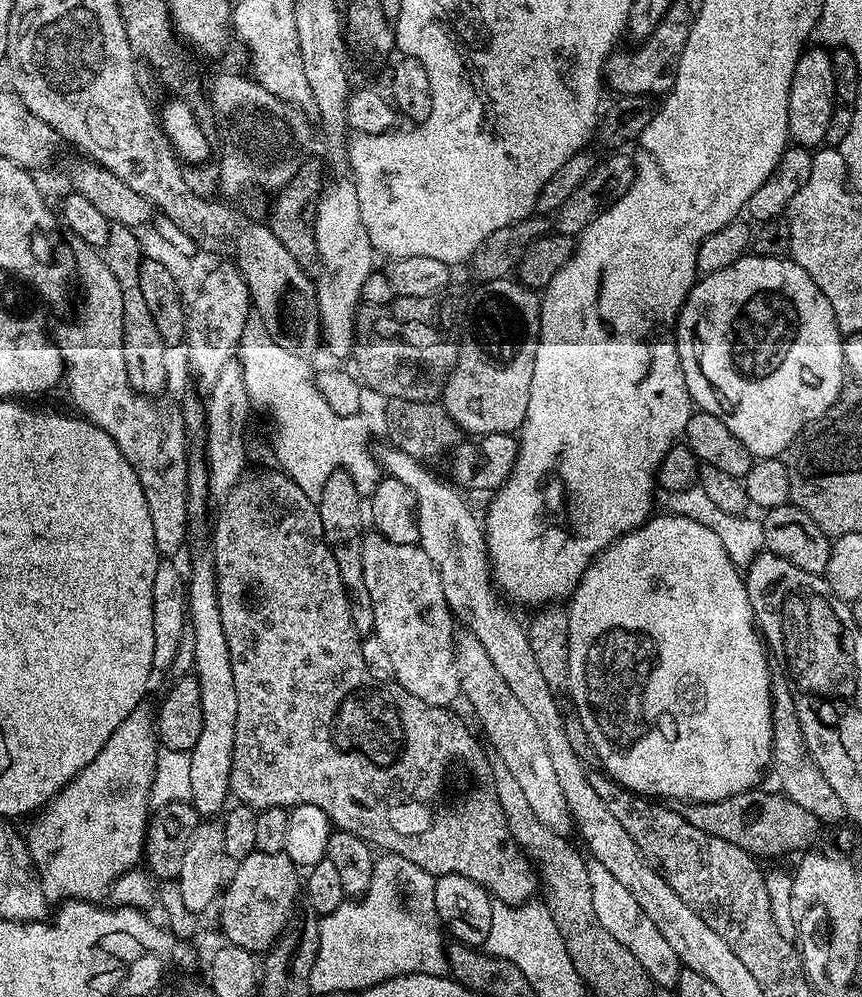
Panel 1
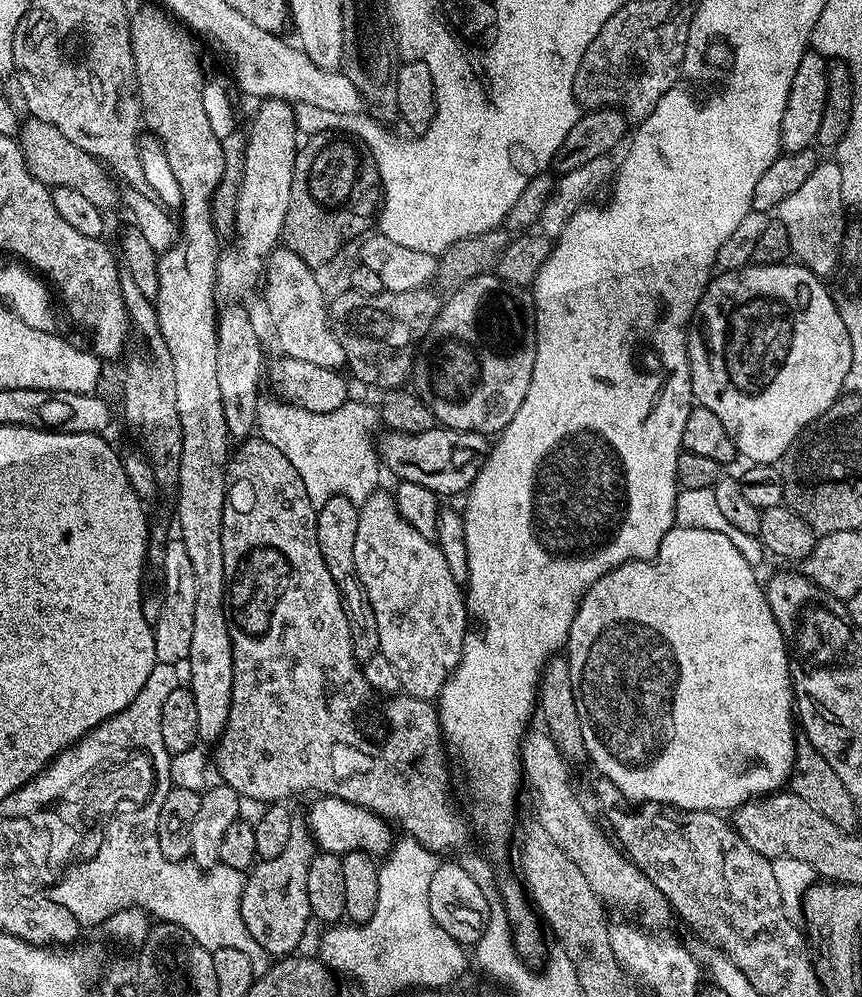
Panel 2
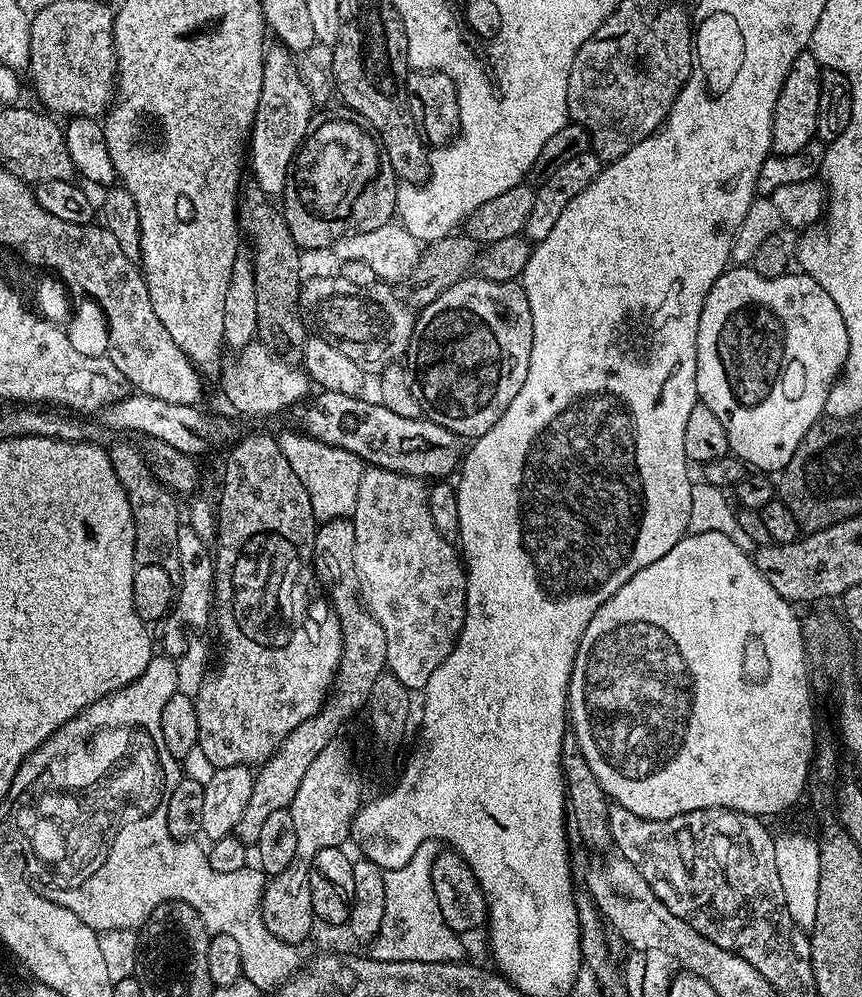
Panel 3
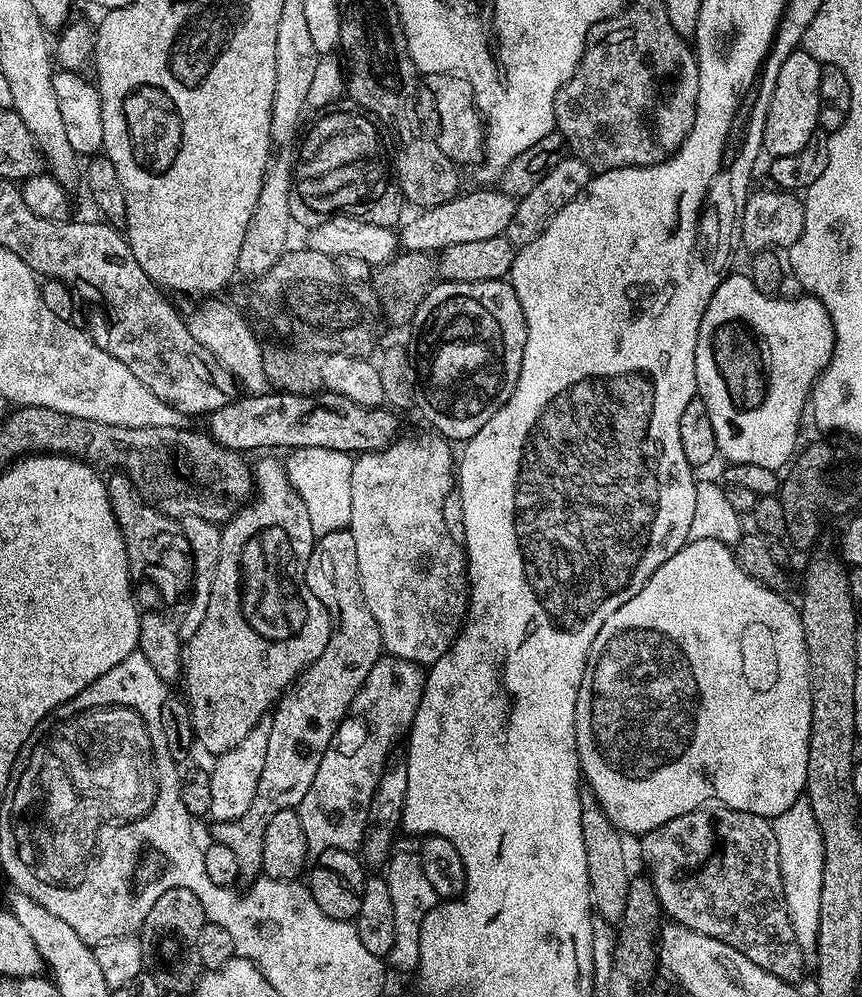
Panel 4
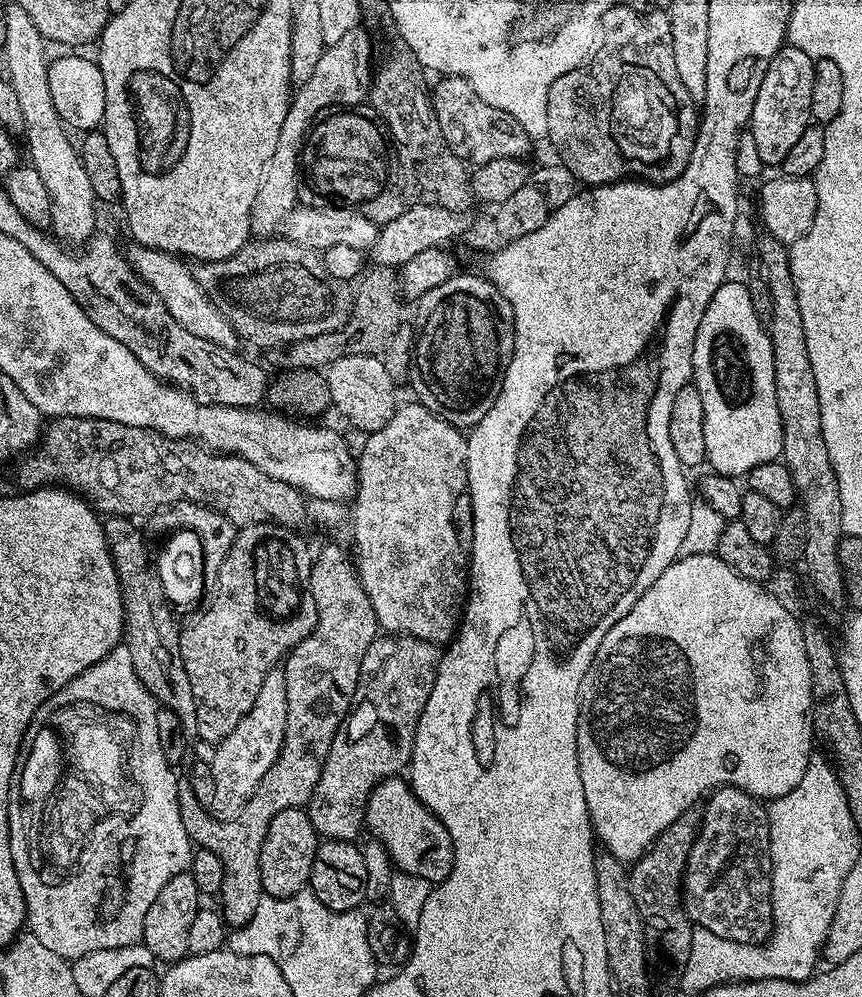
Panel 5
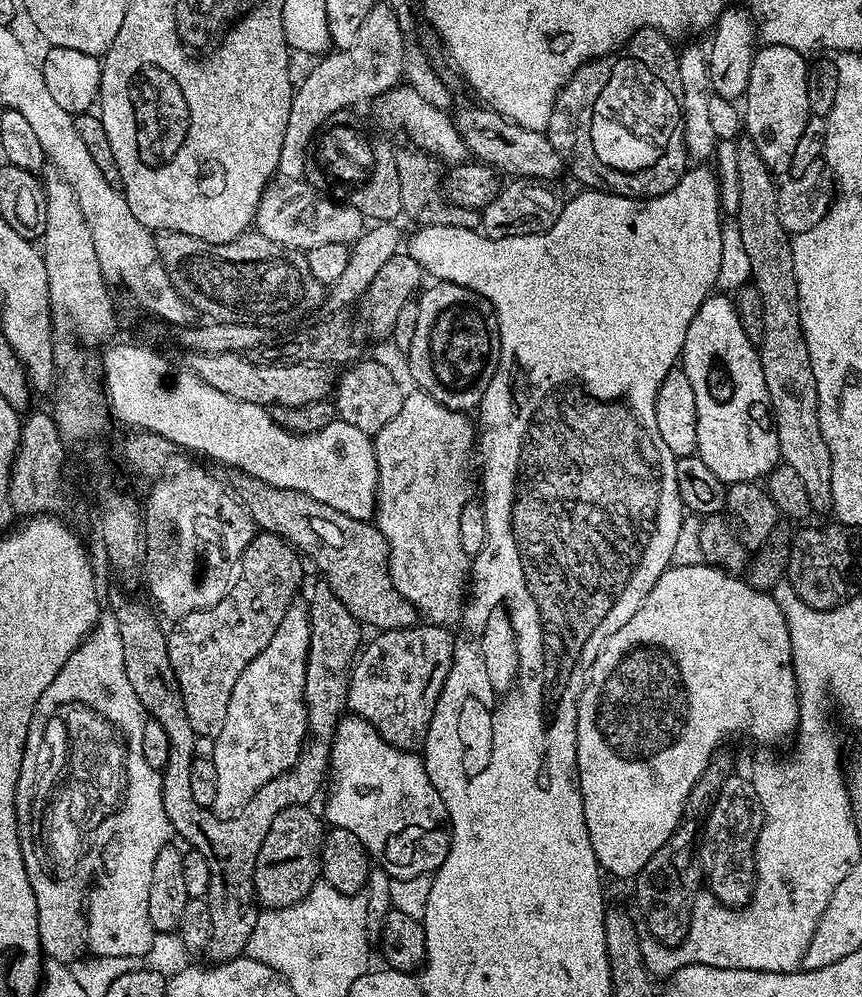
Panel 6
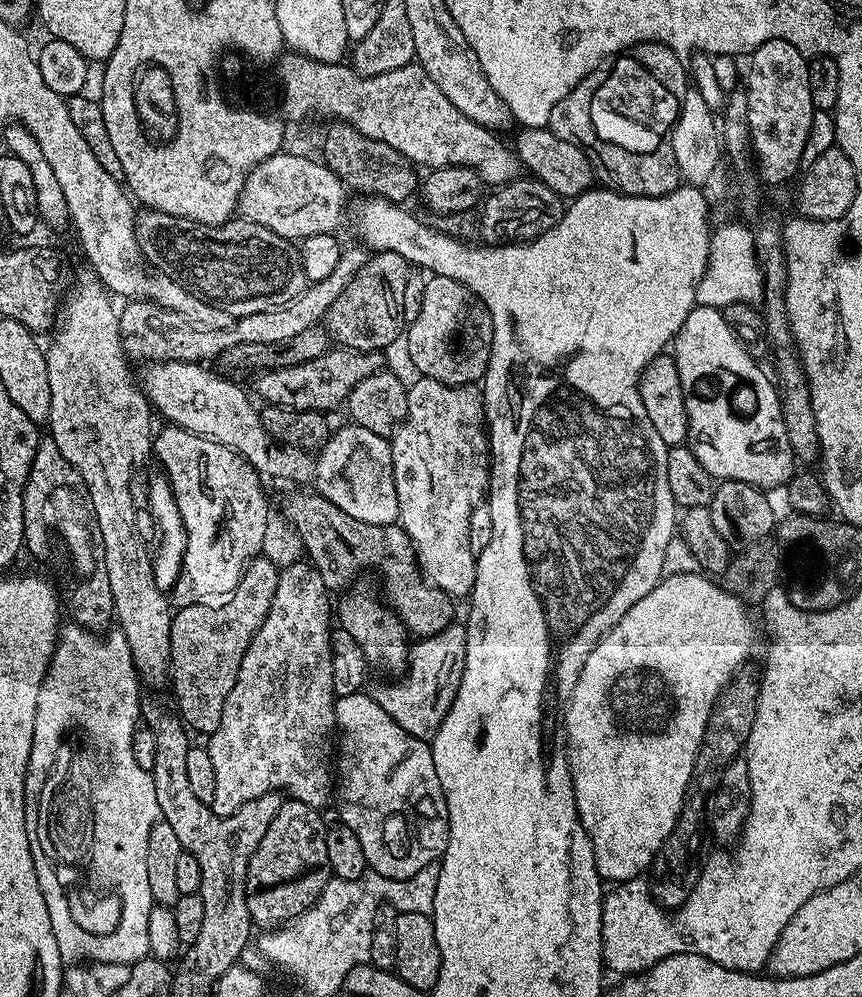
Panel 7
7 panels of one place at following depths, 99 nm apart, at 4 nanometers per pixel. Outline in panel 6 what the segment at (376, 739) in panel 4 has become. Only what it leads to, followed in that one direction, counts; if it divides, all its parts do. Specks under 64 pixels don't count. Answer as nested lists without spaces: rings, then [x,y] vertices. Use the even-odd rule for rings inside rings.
[[[427,622],[417,623],[410,628],[385,628],[375,633],[377,636],[372,641],[363,645],[362,651],[355,657],[354,663],[350,669],[348,678],[348,702],[347,707],[353,713],[360,715],[364,720],[368,720],[382,734],[384,740],[388,740],[396,748],[404,748],[408,752],[416,752],[423,745],[428,727],[430,726],[430,718],[436,709],[438,698],[442,694],[442,686],[446,682],[446,678],[450,674],[450,666],[454,658],[454,650],[456,649],[456,636],[451,627],[442,624],[429,624]]]

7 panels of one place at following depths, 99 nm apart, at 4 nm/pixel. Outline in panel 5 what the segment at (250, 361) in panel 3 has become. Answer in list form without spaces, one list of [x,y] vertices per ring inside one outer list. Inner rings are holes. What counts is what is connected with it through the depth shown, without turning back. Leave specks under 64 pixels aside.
[[[139,246],[127,249],[126,255],[132,263],[132,269],[156,291],[158,298],[162,298],[162,302],[166,306],[166,310],[170,310],[174,322],[186,326],[186,330],[190,330],[190,334],[198,334],[198,338],[206,338],[223,348],[235,349],[237,347],[238,337],[232,329],[231,322],[224,317],[222,310],[218,310],[218,306],[214,306],[214,302],[210,302],[210,298],[202,290],[202,286],[198,286],[195,271],[181,257],[171,256],[168,252],[157,248]]]

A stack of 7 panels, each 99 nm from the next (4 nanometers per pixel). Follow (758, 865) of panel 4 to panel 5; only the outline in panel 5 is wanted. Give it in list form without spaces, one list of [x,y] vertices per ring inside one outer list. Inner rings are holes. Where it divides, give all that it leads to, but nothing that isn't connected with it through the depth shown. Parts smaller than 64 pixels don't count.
[[[722,787],[707,797],[702,808],[700,831],[690,850],[684,871],[682,899],[684,913],[698,928],[718,934],[730,942],[760,944],[772,934],[772,859],[768,837],[768,809],[740,788]]]

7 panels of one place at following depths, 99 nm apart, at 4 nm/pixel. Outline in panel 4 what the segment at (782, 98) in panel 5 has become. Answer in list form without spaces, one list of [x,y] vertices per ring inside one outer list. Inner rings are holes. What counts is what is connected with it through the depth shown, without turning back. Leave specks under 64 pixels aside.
[[[797,50],[788,55],[786,62],[782,62],[782,70],[778,70],[778,82],[774,86],[774,94],[770,98],[770,110],[766,114],[764,127],[765,153],[769,157],[798,154],[806,142],[818,131],[820,122],[820,61],[809,52]]]

